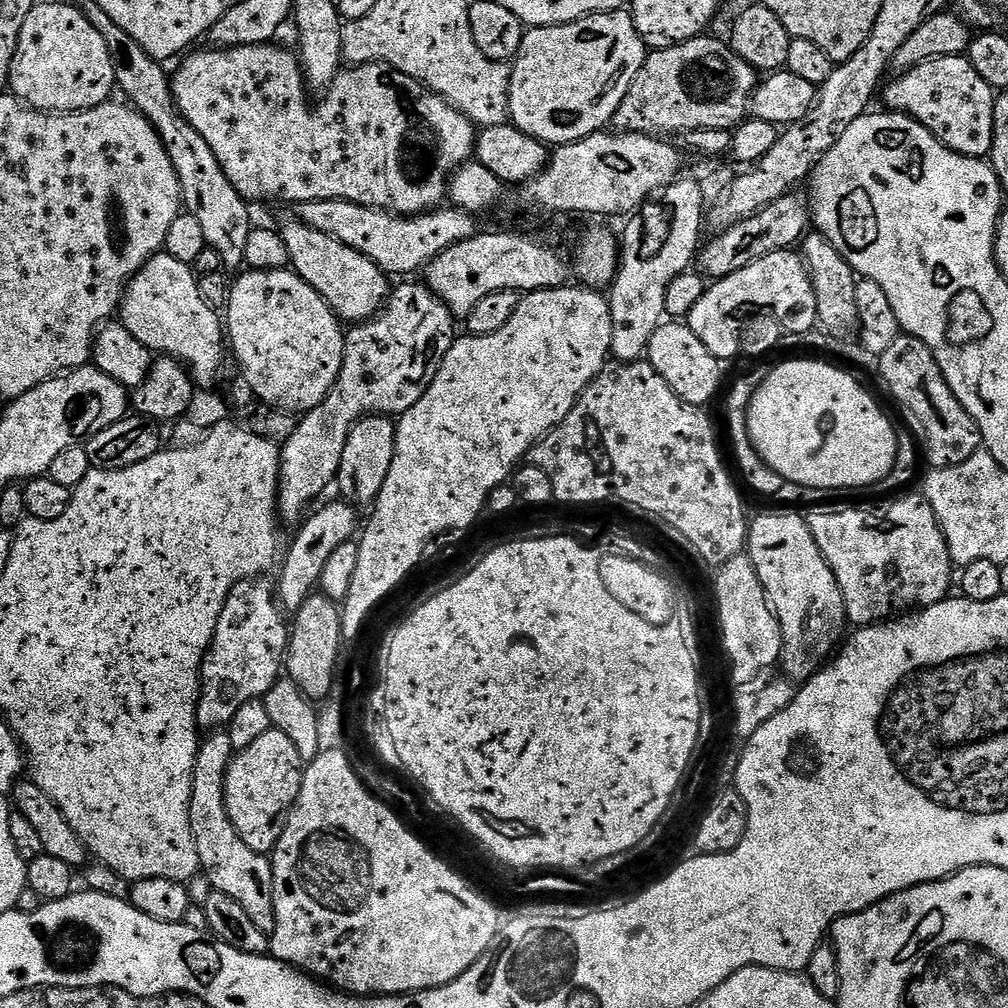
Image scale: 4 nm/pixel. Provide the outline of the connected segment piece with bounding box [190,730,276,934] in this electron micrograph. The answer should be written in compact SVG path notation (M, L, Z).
M216 730L205 735L196 752L192 793L190 794L190 826L196 839L202 876L215 891L226 894L246 910L246 915L269 934L274 930L274 898L272 897L272 862L265 853L250 850L234 830L226 810L226 774L232 765L234 749L227 730Z

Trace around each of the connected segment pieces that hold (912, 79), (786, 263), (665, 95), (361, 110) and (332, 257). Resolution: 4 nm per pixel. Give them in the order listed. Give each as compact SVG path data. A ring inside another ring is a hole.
M967 55L934 58L899 73L883 85L883 107L912 116L934 138L963 156L987 157L994 142L994 106L997 93L983 80Z
M796 250L771 252L746 266L734 270L734 274L721 276L709 283L702 298L698 298L694 310L686 318L688 328L698 337L698 342L710 350L710 354L720 352L721 362L732 362L732 352L724 352L724 316L740 304L740 300L756 300L756 304L772 304L780 312L780 320L796 332L809 332L817 327L818 298L814 296L812 276L808 273L803 255Z
M712 34L695 36L681 44L649 51L644 57L642 70L634 78L622 106L614 114L612 124L622 132L642 132L645 134L664 134L660 132L693 132L699 128L735 129L744 123L752 106L752 95L756 93L758 73L751 68L727 43L715 40Z
M273 42L258 46L221 48L211 50L212 52L193 51L179 61L180 69L171 77L176 109L186 118L186 122L190 122L190 126L194 126L194 130L198 130L198 134L202 134L202 138L206 138L206 146L214 150L214 158L218 158L226 178L230 178L234 190L238 190L238 194L242 194L244 200L249 202L285 200L289 206L319 200L345 200L368 204L371 208L387 208L388 211L402 216L418 216L421 212L431 212L445 203L452 174L473 159L478 135L477 125L462 115L453 104L446 103L438 93L431 92L425 84L418 83L417 80L402 74L398 69L391 68L389 64L381 63L345 67L328 90L323 93L324 101L317 106L315 112L308 105L310 89L305 83L299 55L293 49L291 52L290 49L279 48L278 45L279 43Z
M289 218L284 225L279 225L278 231L280 237L286 242L291 271L297 272L306 283L314 286L314 290L318 290L318 294L340 317L341 321L363 322L370 320L383 308L385 300L390 295L390 280L378 265L370 262L370 258L366 258L366 254L358 254L358 250L338 242L338 238L330 238L330 234L322 234L322 230L314 230L310 226L301 224L295 218Z

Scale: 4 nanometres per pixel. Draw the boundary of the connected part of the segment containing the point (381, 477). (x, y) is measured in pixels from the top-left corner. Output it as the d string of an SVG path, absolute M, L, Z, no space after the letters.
M373 414L358 421L350 430L350 438L346 438L346 450L342 450L342 462L335 478L344 495L341 497L347 503L368 506L378 498L382 482L386 482L386 474L390 474L390 466L396 457L396 425L393 417Z

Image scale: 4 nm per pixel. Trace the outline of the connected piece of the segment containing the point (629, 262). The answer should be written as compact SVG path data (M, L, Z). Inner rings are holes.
M684 179L673 180L627 217L624 240L622 236L619 241L620 267L617 268L616 277L613 278L607 293L612 323L611 355L617 361L640 362L645 359L650 338L654 338L654 330L658 330L666 320L666 290L670 282L674 282L674 278L678 278L683 272L689 271L701 251L700 227L703 229L706 224L706 201L700 189L700 180Z

